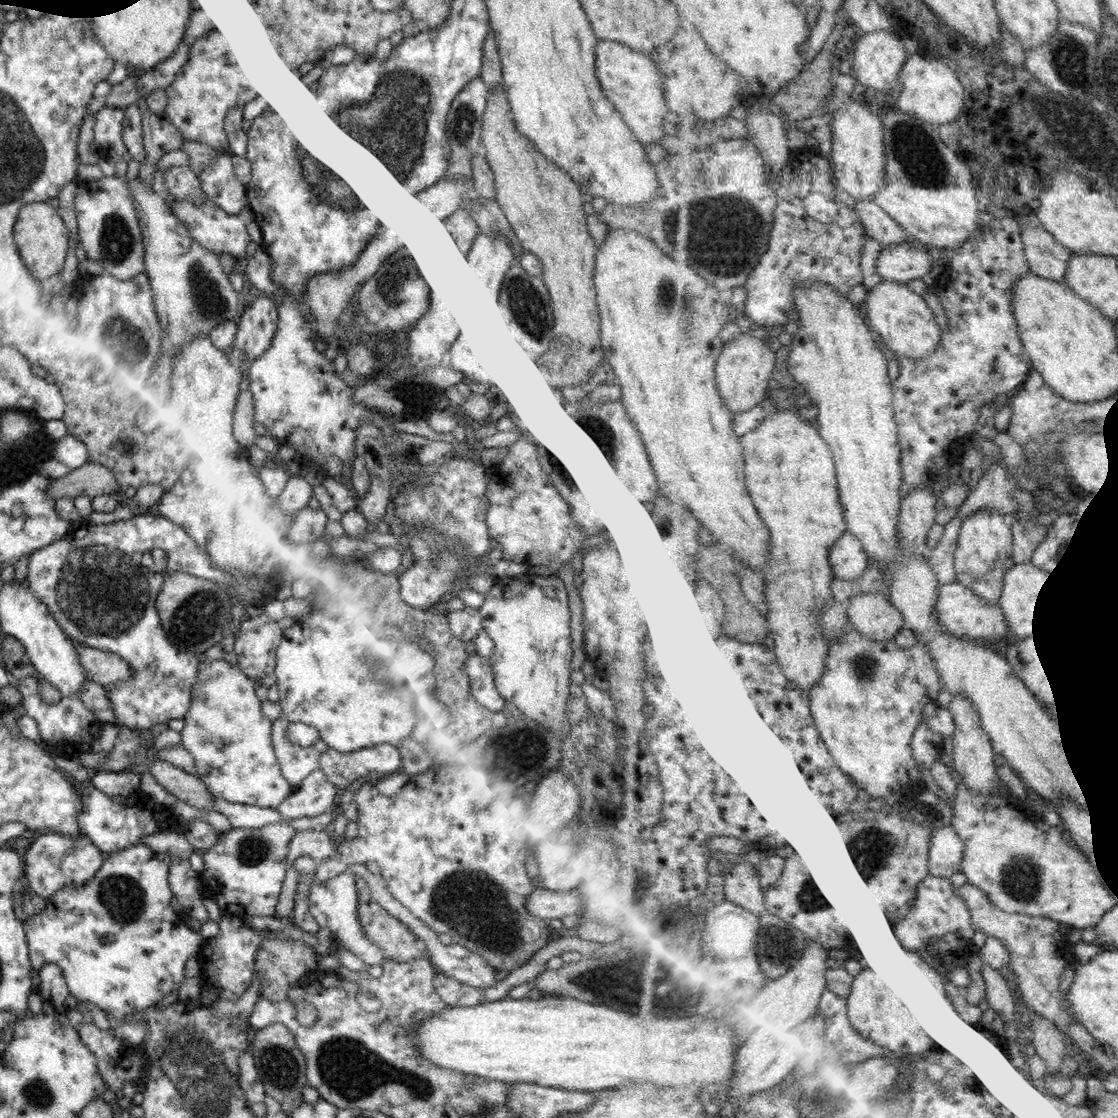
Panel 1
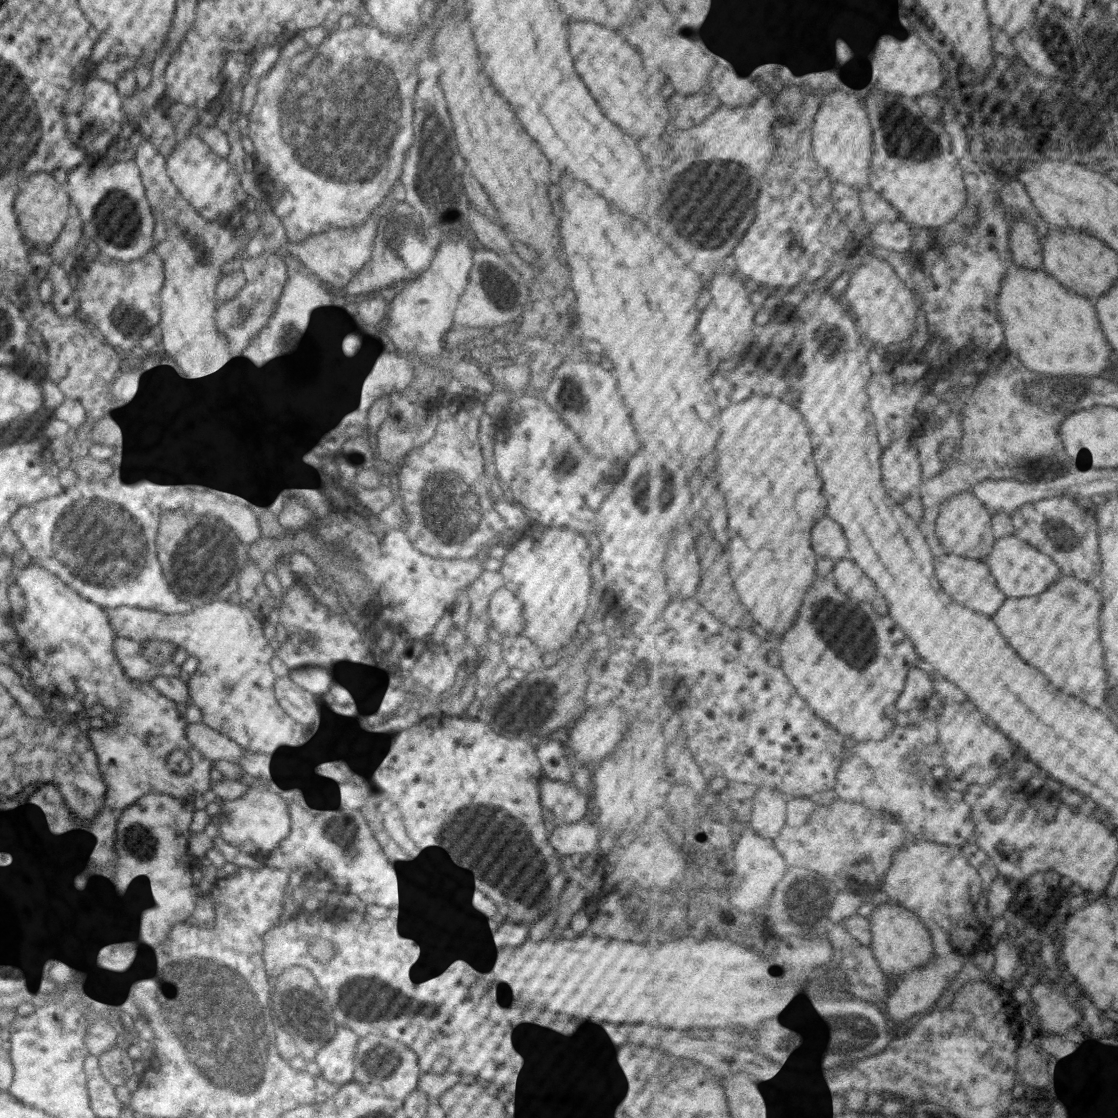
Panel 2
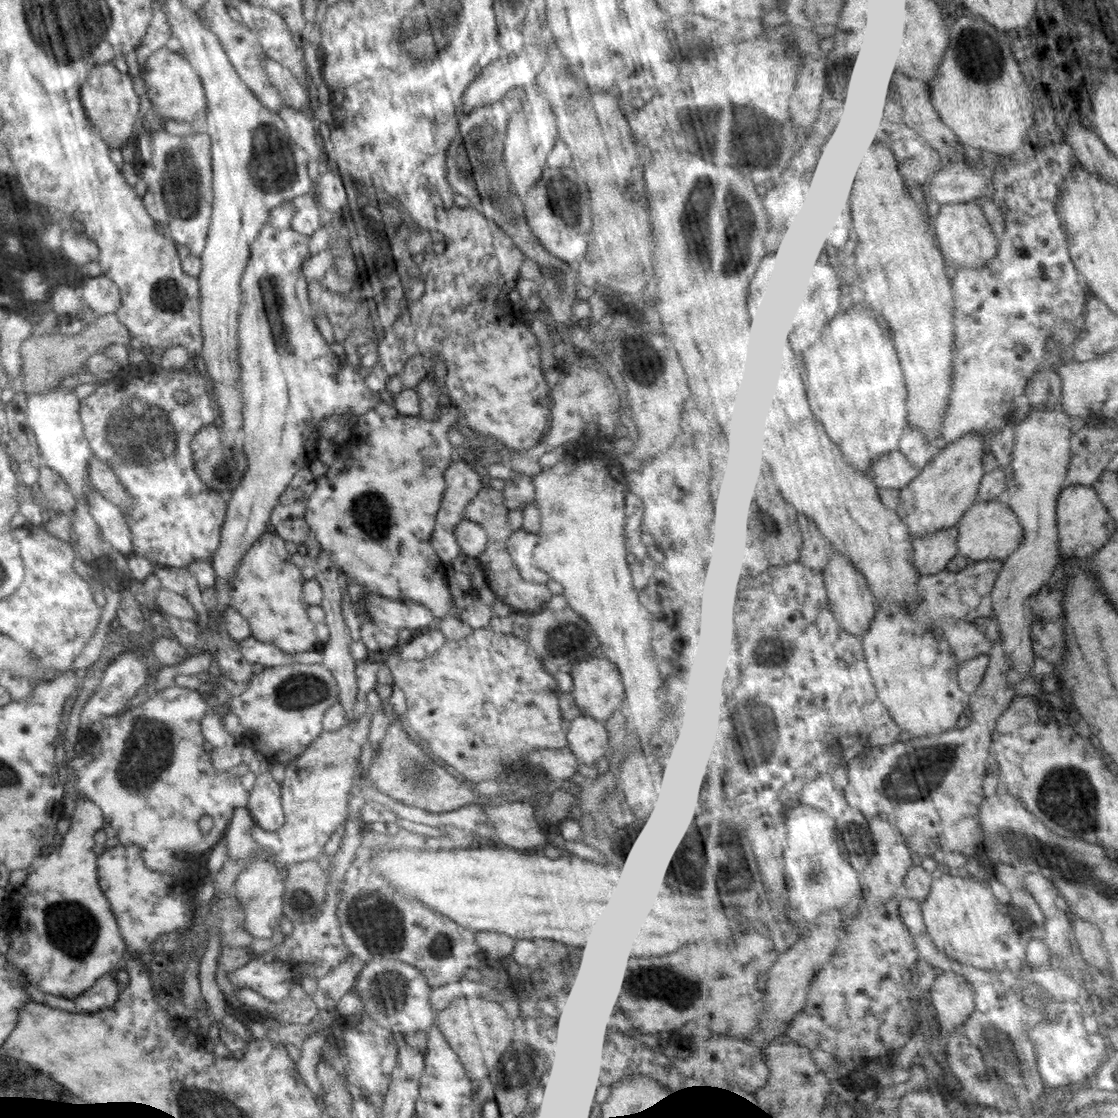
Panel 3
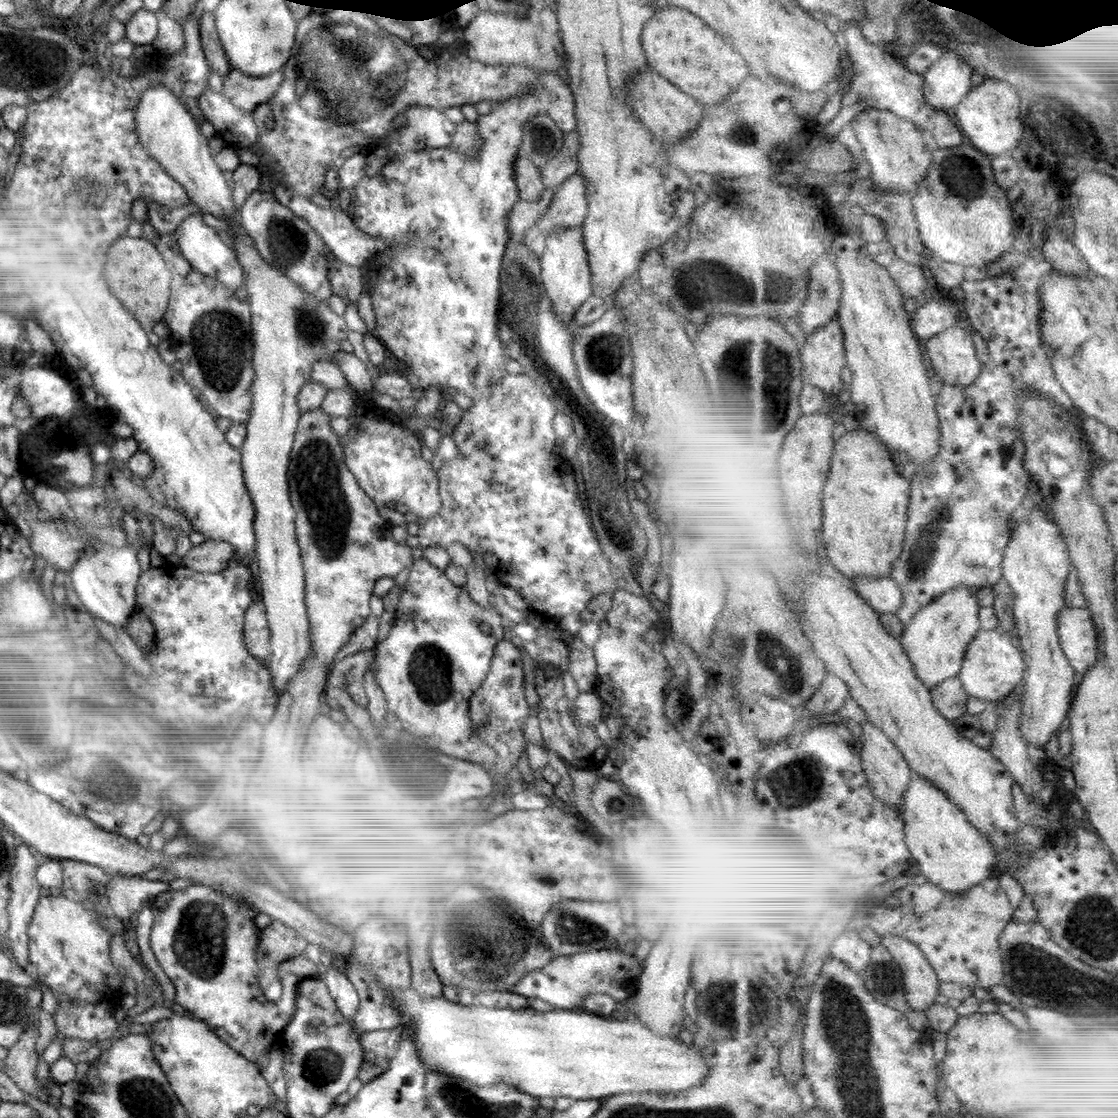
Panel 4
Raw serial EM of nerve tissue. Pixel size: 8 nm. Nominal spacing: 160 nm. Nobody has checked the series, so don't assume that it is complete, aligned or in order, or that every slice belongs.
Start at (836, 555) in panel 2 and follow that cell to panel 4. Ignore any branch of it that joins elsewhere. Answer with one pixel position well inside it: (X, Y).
(885, 594)

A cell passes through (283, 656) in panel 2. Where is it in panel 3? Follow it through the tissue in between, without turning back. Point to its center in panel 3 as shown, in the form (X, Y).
(373, 511)

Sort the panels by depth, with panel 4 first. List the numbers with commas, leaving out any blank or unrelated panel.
4, 3, 1, 2

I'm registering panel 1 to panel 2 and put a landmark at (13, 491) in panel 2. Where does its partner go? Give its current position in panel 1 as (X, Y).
(19, 536)

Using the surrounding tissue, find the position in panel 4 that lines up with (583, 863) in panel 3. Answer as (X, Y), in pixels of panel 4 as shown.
(652, 1022)

